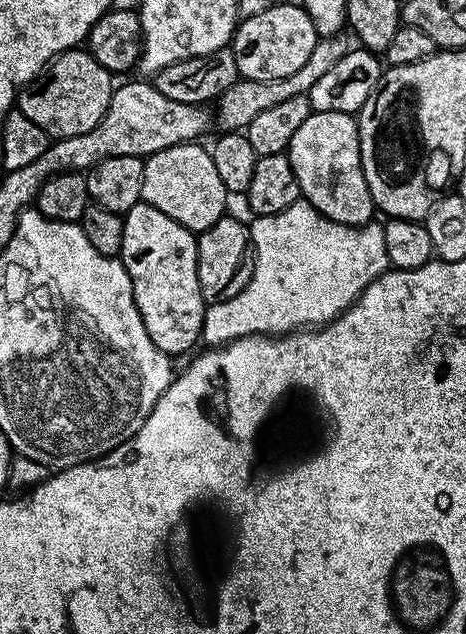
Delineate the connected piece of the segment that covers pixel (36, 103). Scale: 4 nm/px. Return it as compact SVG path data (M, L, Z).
M76 48L60 54L38 78L33 79L18 91L17 108L25 117L33 120L33 124L37 124L37 128L41 128L41 132L45 132L48 139L72 138L97 128L97 124L109 109L112 89L111 71L101 68L101 64L97 64L97 60L93 60L93 56L86 49Z

